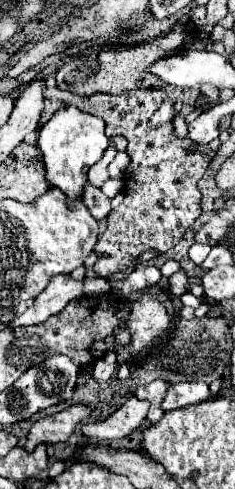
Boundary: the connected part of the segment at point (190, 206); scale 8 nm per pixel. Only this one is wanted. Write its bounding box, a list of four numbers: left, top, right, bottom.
[40,88,210,278]

